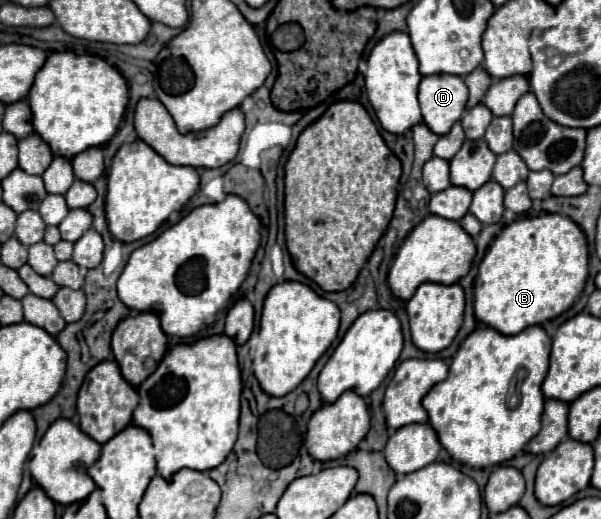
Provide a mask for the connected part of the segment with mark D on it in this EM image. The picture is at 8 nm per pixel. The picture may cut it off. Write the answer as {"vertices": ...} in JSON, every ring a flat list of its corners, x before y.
{"vertices":[[429,75,419,83,419,105,425,125,447,135,451,125,461,119,467,103,467,85,457,75]]}

